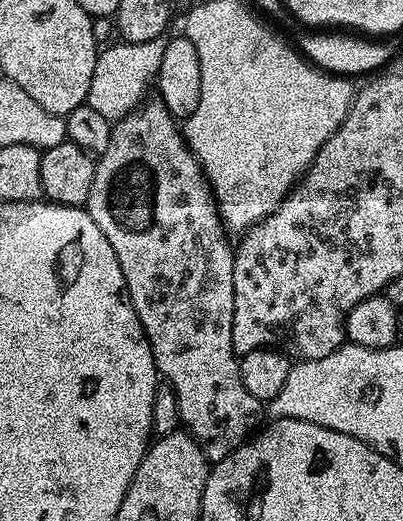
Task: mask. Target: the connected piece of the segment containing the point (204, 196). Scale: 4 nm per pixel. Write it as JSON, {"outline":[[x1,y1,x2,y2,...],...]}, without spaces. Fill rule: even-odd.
{"outline":[[146,100,136,110,130,110,121,121,112,123,111,144,107,144,107,148,95,162,95,180,91,180,91,196,87,209,91,220,95,220,103,236,107,236,107,244,115,248,119,268,123,268,123,280,125,289,129,292,129,303,135,308,139,316,139,324,151,344,158,375,174,390,175,398,178,400,180,425,197,441,210,463,215,463,249,441,254,431,262,425,263,404,255,396,251,396,251,392,247,392,243,384,239,356,234,352,231,340,231,324,235,320,235,280,233,279,235,246,232,241,229,243,230,235,225,229,225,219,217,210,217,199,213,197,213,187,209,185,209,180,201,168,201,161,193,153,183,130,181,135,181,130,177,126,180,126,178,119,174,118,171,112,167,112,167,108,160,100,153,100,153,102]]}

